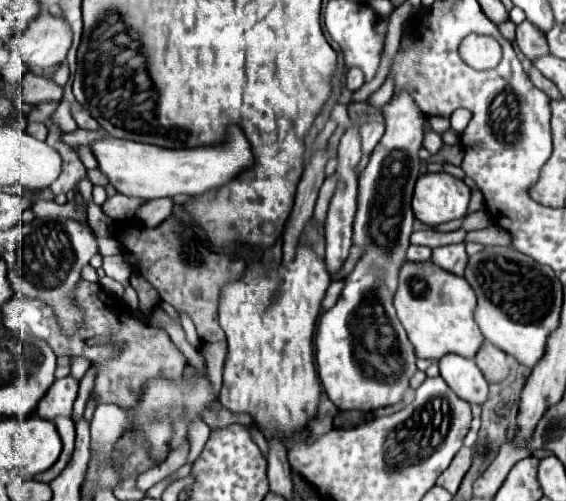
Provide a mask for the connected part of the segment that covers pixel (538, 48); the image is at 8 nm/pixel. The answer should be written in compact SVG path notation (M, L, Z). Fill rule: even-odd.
M522 21L516 27L516 43L520 47L520 51L532 61L544 53L548 53L548 45L546 45L546 35L542 35L542 31L530 23L530 21Z

